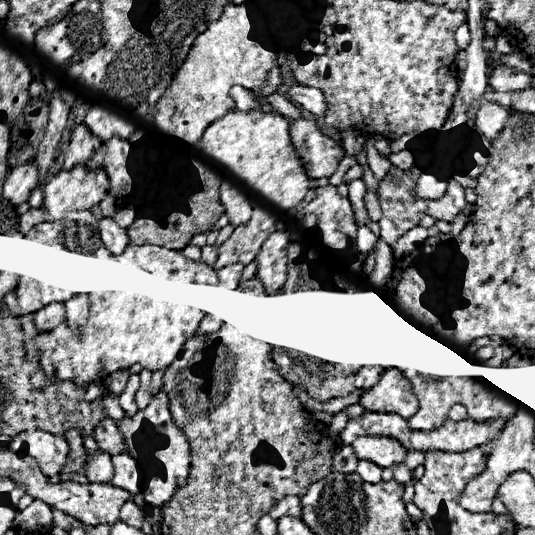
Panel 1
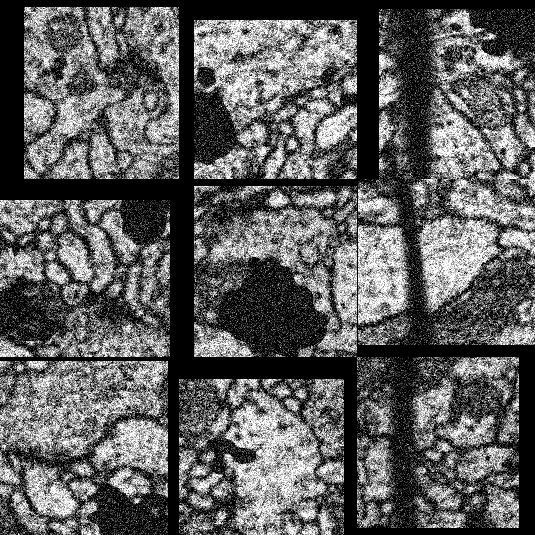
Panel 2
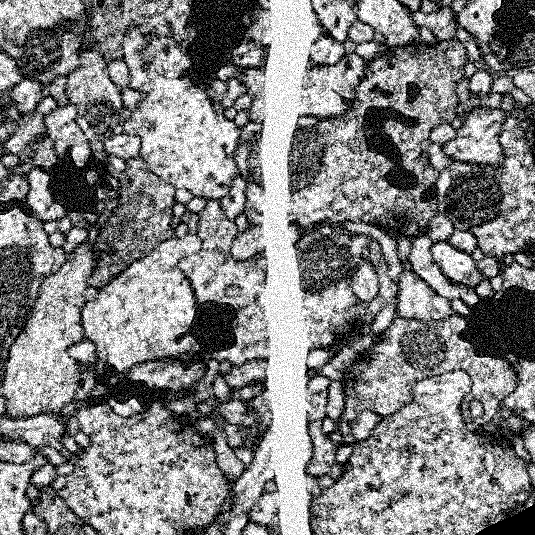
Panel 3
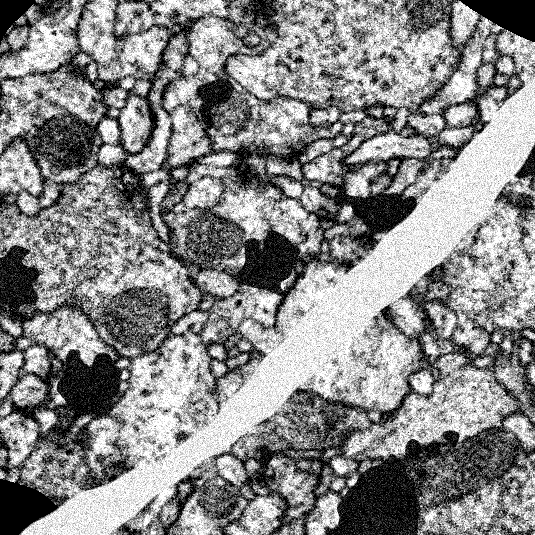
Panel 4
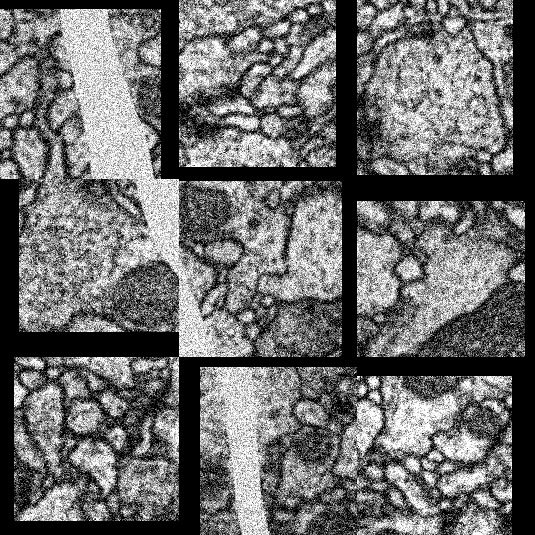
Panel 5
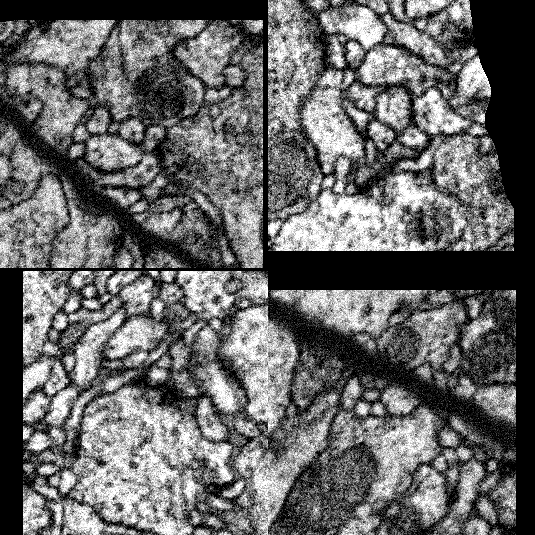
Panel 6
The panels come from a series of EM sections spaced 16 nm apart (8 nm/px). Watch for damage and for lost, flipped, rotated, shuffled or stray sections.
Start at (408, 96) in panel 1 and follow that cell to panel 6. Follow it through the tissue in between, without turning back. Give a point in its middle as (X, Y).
(139, 458)

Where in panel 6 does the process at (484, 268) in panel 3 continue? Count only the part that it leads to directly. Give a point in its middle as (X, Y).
(99, 123)

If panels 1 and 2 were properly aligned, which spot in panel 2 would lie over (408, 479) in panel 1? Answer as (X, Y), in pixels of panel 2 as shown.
(40, 236)

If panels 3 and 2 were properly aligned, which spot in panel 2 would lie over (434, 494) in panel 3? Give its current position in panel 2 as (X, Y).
(210, 47)

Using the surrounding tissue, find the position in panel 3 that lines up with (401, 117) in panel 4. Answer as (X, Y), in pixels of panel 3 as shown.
(312, 488)

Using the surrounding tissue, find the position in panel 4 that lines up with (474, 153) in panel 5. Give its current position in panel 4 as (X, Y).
(523, 329)

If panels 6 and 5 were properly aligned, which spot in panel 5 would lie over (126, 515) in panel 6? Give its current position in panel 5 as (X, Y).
(484, 85)

